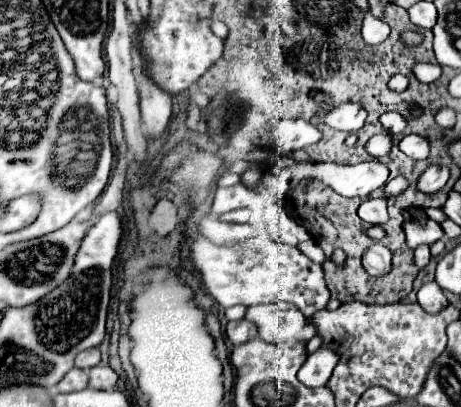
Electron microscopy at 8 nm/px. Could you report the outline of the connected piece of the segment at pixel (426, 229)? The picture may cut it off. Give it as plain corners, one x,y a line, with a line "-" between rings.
426,216
418,218
418,220
408,220
408,226
404,226
406,230
406,242
410,248
416,248
418,244
432,244
436,240
444,238
442,226
434,220
428,220

